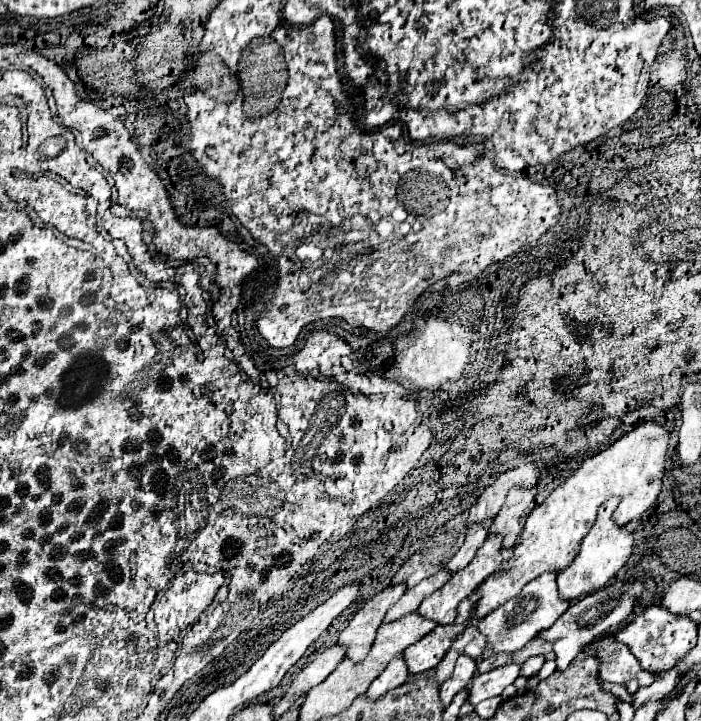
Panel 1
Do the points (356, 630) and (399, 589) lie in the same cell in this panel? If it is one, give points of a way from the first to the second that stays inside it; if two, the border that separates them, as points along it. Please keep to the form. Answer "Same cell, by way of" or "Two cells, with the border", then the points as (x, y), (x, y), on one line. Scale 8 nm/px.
Same cell, by way of (379, 614)

